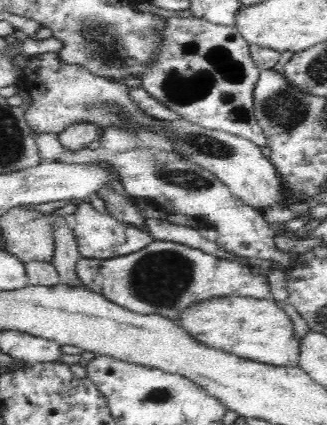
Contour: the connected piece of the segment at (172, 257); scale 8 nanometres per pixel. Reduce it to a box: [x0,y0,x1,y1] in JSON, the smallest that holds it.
[75,240,271,319]

